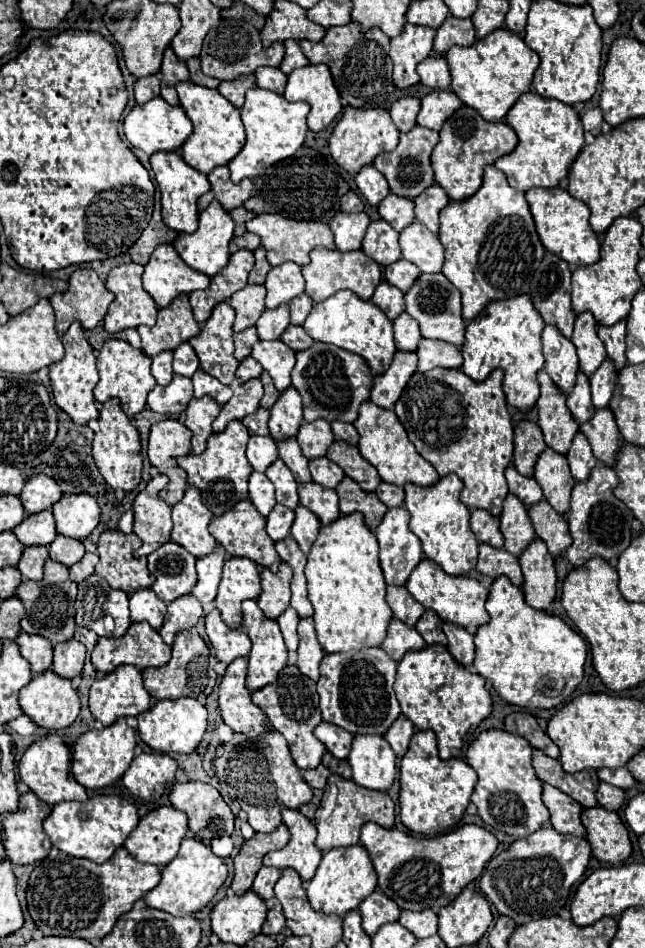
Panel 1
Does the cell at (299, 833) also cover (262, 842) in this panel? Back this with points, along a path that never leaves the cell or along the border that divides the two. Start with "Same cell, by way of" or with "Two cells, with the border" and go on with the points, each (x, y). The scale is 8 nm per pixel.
Two cells, with the border (263, 866), (264, 855), (276, 849), (282, 849), (290, 840), (290, 832), (283, 822)

